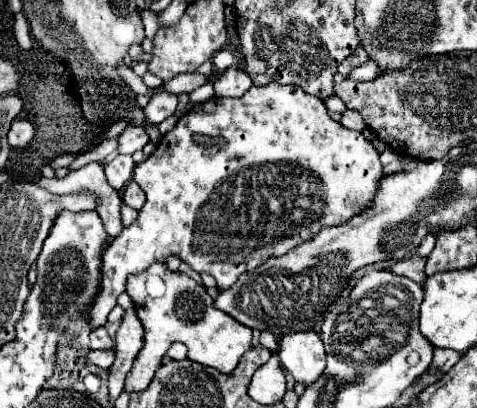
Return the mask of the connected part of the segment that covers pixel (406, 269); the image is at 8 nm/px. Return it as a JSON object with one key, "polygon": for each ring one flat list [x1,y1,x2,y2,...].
{"polygon":[[413,255,411,259,403,259,403,261,395,263,395,265,391,265,389,271,395,273,395,275,403,275,403,277,415,281,415,283,423,283,427,279,423,275,425,273,423,267,425,267,425,259,419,257,419,255]]}

